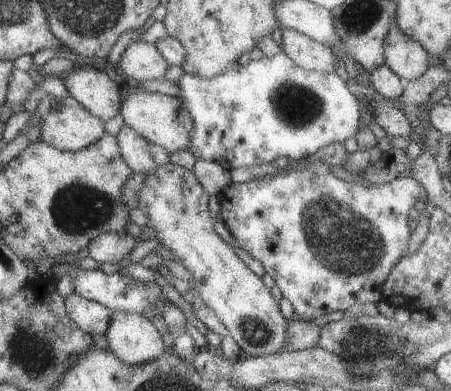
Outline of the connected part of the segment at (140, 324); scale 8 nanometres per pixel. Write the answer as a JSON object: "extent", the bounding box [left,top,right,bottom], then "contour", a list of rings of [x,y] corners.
{"extent":[104,310,168,365],"contour":[[[113,310],[104,335],[108,349],[127,365],[159,357],[168,340],[155,329],[154,323],[139,313]]]}

